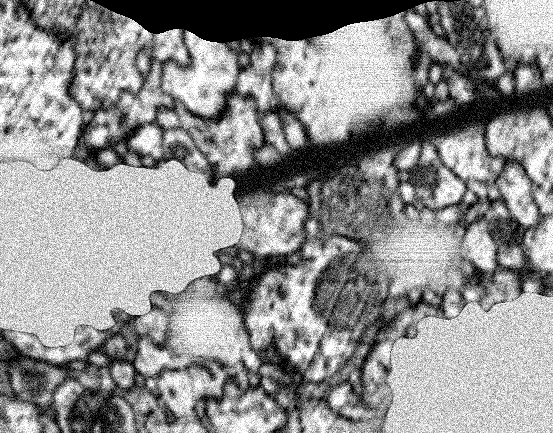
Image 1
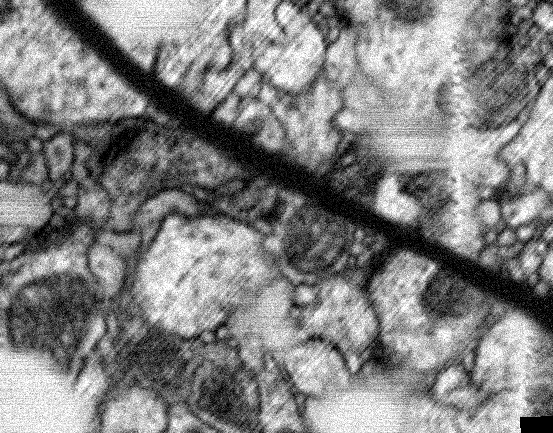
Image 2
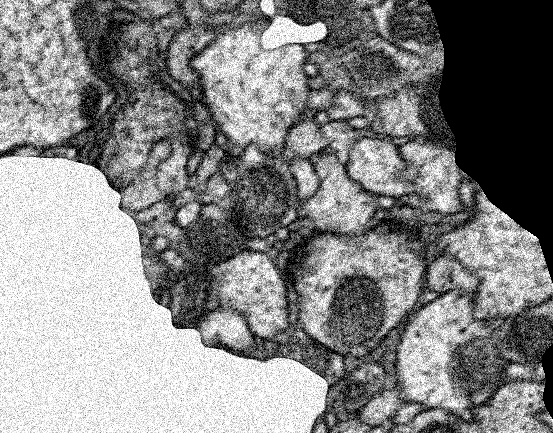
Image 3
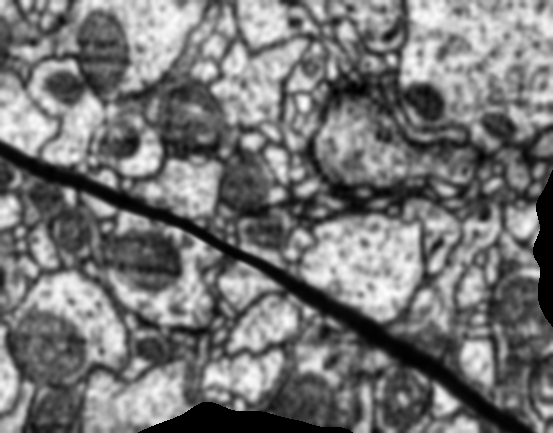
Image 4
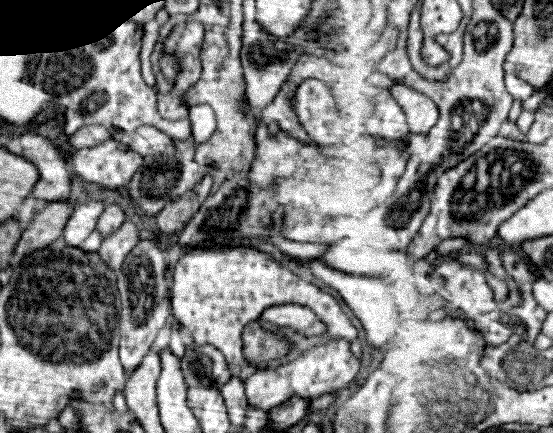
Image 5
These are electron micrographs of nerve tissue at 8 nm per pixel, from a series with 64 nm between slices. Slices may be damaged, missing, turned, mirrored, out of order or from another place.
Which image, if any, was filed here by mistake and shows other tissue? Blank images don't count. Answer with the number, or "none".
5

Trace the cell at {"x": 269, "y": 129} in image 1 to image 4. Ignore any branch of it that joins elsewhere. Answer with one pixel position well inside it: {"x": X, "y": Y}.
{"x": 213, "y": 48}

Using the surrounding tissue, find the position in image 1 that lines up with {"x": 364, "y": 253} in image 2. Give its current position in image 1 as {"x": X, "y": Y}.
{"x": 231, "y": 279}

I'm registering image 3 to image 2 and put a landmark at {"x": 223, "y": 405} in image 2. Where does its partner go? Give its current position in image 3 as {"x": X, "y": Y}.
{"x": 379, "y": 64}

